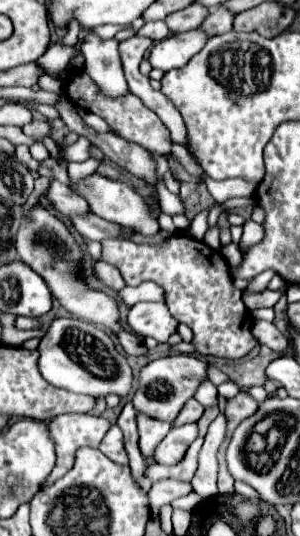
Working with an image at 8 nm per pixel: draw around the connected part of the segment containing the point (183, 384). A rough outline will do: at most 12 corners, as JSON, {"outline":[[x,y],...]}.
{"outline":[[170,354],[146,364],[134,408],[174,422],[206,362]]}

